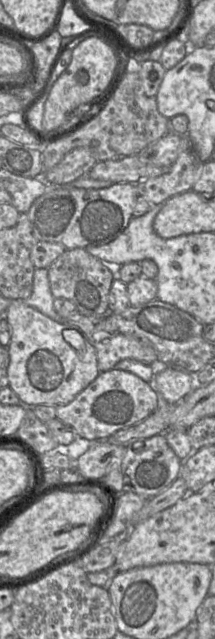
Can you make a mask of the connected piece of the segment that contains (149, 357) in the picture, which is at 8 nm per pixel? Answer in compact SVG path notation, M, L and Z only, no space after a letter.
M121 333L111 334L110 337L101 340L94 340L93 345L100 372L114 369L116 364L124 359L133 359L148 365L158 363L157 353L149 342Z

